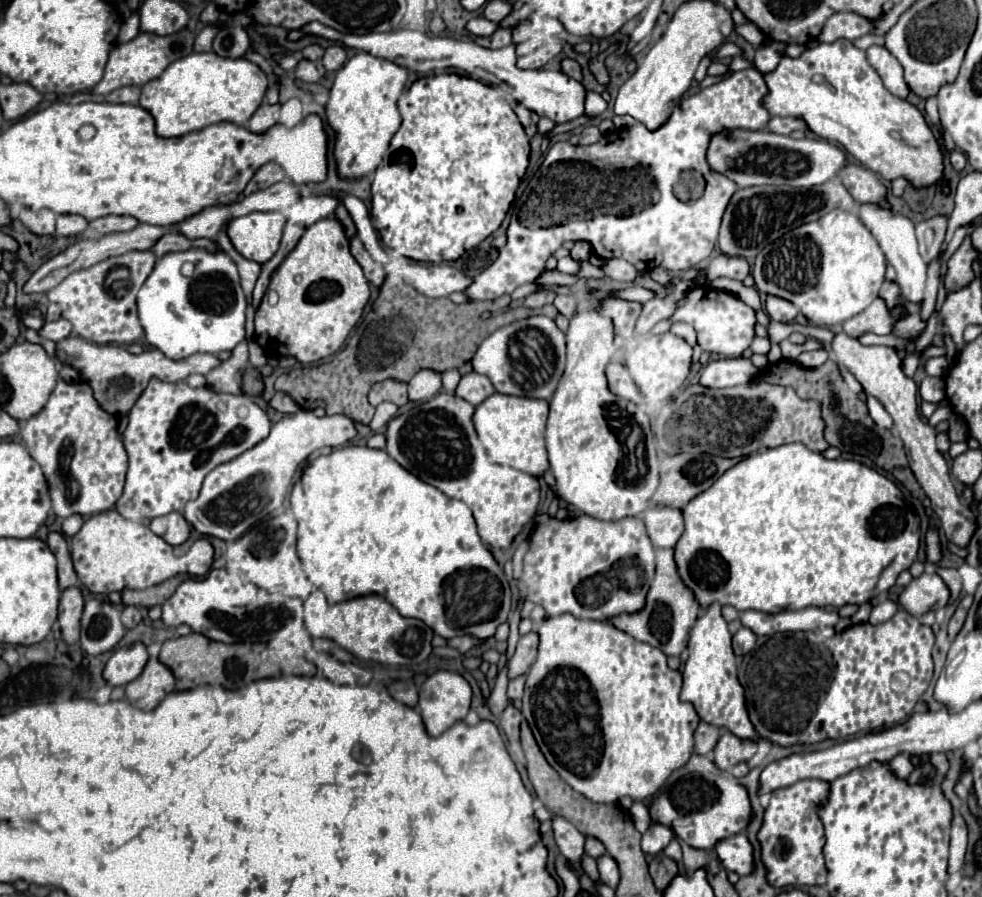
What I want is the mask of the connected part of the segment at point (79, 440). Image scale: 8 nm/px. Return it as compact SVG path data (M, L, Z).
M59 378L43 410L21 426L21 436L33 460L43 468L55 516L89 516L115 506L125 486L129 458L119 432L119 416L103 410L85 380L65 382Z

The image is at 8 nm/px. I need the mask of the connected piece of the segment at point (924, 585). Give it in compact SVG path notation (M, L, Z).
M921 574L919 578L913 578L909 586L899 596L899 604L913 616L921 616L931 610L945 608L949 604L951 590L941 580L939 574Z

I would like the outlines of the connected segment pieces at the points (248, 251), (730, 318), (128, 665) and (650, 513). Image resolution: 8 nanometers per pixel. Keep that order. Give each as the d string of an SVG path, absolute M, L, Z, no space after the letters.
M251 212L231 220L227 234L239 254L265 264L279 250L283 226L285 218L279 212Z
M695 286L689 290L687 304L677 308L673 314L673 320L683 320L689 322L697 336L699 336L699 346L703 350L709 350L713 354L723 354L727 358L739 358L749 346L755 336L753 326L755 326L755 312L747 304L743 304L737 296L719 292L715 288L703 288Z
M143 642L123 646L115 650L109 662L105 664L103 678L107 680L109 686L125 686L143 672L147 660L149 660L149 652Z
M651 506L645 514L645 528L657 548L673 548L685 532L683 510L671 506Z

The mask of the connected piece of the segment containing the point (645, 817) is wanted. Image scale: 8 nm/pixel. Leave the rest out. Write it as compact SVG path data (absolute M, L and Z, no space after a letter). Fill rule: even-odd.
M633 802L633 806L629 808L629 814L631 814L631 820L639 832L645 832L651 826L649 808L643 802Z

